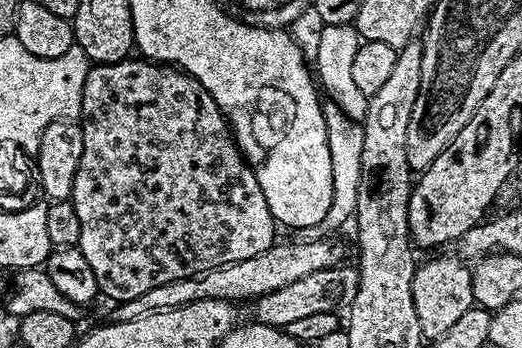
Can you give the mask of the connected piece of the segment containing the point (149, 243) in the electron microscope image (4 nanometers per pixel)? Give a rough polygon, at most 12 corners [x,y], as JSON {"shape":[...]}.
{"shape":[[91,66],[70,194],[115,304],[274,246],[208,89]]}

